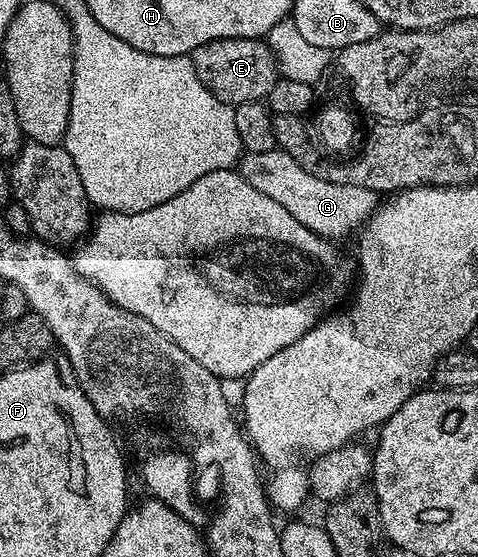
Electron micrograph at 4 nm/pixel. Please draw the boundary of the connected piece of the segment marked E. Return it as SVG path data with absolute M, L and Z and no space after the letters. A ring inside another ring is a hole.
M229 38L205 42L189 56L191 64L197 70L197 78L221 102L244 104L254 100L266 101L269 90L281 78L279 64L271 52L271 47L262 39L246 40L245 38Z

